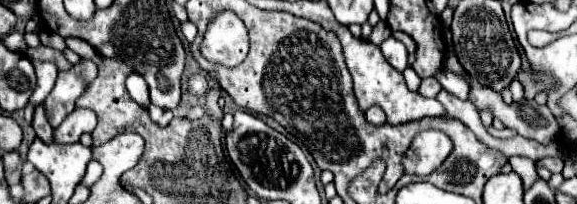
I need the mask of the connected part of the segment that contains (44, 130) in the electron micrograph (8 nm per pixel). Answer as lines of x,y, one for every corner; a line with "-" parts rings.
43,103
35,107
35,115
33,115
33,129
37,133
37,137
45,143
51,143
53,141
53,127
49,125
47,121
47,115
45,115
45,107

